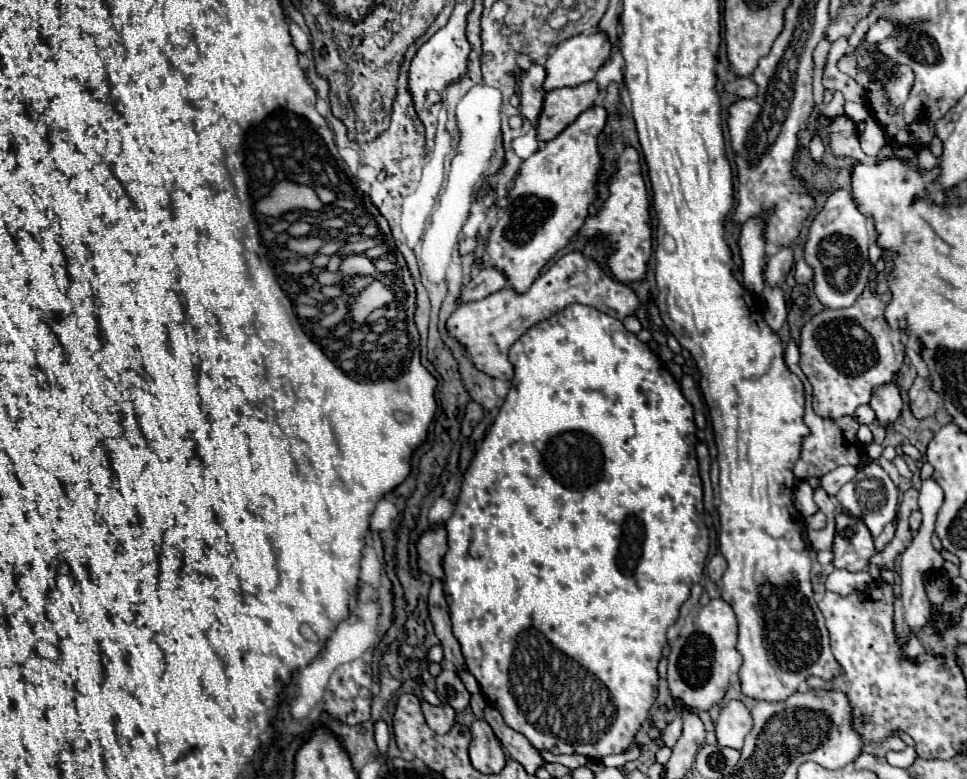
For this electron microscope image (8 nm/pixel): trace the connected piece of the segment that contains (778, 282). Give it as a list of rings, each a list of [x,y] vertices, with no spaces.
[[[781,247],[765,267],[765,283],[769,287],[783,287],[785,277],[793,267],[793,251],[789,247]]]

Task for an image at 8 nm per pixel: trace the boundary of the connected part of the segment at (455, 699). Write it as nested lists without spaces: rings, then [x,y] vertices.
[[[443,669],[437,677],[437,689],[435,689],[437,697],[441,699],[441,703],[451,705],[455,711],[463,711],[469,705],[469,691],[465,689],[463,681],[459,679],[459,675],[453,669]]]

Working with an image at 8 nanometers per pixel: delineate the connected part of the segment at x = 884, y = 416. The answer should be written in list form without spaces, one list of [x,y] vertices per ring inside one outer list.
[[[889,383],[889,387],[879,387],[877,391],[873,391],[873,399],[871,399],[871,409],[877,415],[877,421],[883,429],[891,427],[895,423],[895,419],[901,413],[901,395],[895,383]]]

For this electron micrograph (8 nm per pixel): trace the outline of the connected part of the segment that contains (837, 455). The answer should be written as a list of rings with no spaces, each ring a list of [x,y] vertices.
[[[793,341],[787,343],[787,347],[785,347],[785,363],[791,369],[791,373],[795,373],[803,381],[803,387],[805,387],[805,417],[803,417],[803,421],[811,431],[803,439],[801,455],[799,455],[799,461],[795,465],[795,469],[793,469],[795,477],[799,481],[803,481],[807,477],[821,477],[821,475],[833,471],[839,465],[855,465],[855,467],[859,467],[861,465],[861,447],[859,447],[857,435],[855,435],[857,429],[859,429],[859,423],[849,415],[845,419],[821,419],[819,415],[813,413],[813,409],[811,409],[811,383],[807,381],[807,377],[803,375],[801,367],[799,367],[799,347]]]

